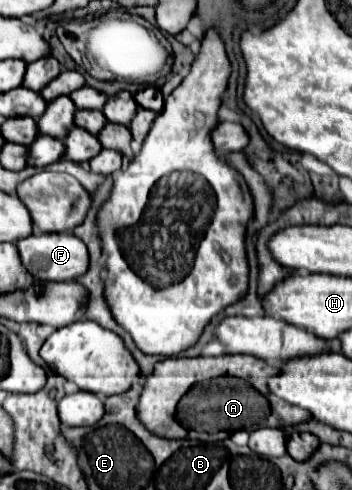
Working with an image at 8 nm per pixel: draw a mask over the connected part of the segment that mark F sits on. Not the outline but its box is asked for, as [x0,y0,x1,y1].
[16,226,90,282]

